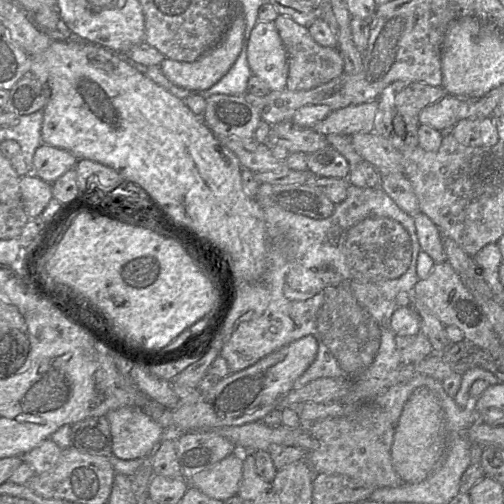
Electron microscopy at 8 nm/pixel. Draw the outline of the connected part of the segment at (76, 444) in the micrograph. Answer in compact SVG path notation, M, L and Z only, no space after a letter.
M106 416L91 417L71 426L71 447L92 456L112 454L112 436Z

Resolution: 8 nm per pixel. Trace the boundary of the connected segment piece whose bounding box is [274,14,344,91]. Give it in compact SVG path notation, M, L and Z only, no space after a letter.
M278 14L274 23L287 53L286 89L291 91L308 90L327 83L344 73L344 61L338 48L319 45L307 27L299 25L287 15Z

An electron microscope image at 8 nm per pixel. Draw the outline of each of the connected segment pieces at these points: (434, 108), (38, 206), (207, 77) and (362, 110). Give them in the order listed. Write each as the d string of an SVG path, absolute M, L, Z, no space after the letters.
M446 94L440 101L428 105L419 113L419 123L440 132L448 132L460 120L467 118L470 100Z
M34 173L20 177L20 193L24 210L29 219L40 216L53 198L52 185Z
M236 14L222 40L209 52L193 62L179 62L165 57L159 65L160 69L170 82L179 87L187 90L206 90L231 69L241 53L244 33L245 20L241 14Z
M376 100L337 109L318 122L313 129L324 136L330 134L352 136L356 133L373 132L377 111Z

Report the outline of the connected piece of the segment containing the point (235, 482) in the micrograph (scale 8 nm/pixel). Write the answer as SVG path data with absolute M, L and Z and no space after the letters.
M235 452L188 479L188 485L210 498L226 501L237 495L242 479L244 453Z

